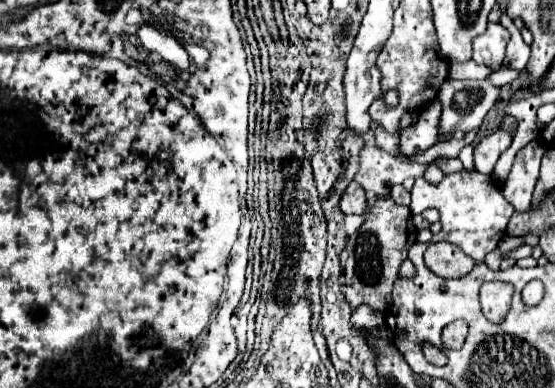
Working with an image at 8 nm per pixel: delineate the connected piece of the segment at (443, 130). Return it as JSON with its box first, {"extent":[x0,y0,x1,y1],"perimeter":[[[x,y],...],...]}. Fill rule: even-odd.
{"extent":[437,80,499,142],"perimeter":[[[445,80],[445,86],[441,86],[441,116],[439,116],[439,136],[437,142],[447,142],[455,130],[471,132],[481,126],[485,114],[491,110],[491,106],[499,98],[499,88],[491,86],[487,80]]]}

